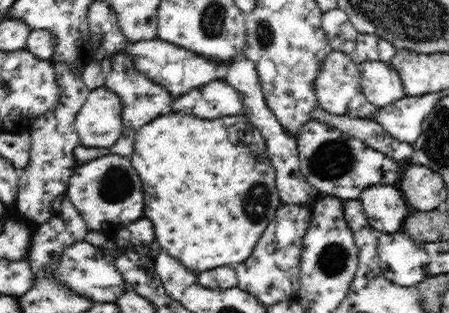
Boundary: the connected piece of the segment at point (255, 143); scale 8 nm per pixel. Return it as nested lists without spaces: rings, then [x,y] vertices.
[[[167,112],[158,115],[149,123],[142,125],[135,133],[134,150],[129,156],[130,162],[137,170],[137,174],[143,179],[143,191],[145,191],[144,218],[149,219],[154,226],[156,242],[167,251],[174,259],[177,259],[187,269],[200,274],[201,272],[218,268],[219,266],[234,267],[251,257],[257,241],[263,237],[268,225],[275,219],[277,211],[281,207],[279,191],[276,185],[276,171],[267,155],[267,146],[262,133],[249,121],[245,115],[225,116],[217,119],[203,119],[183,112]]]

